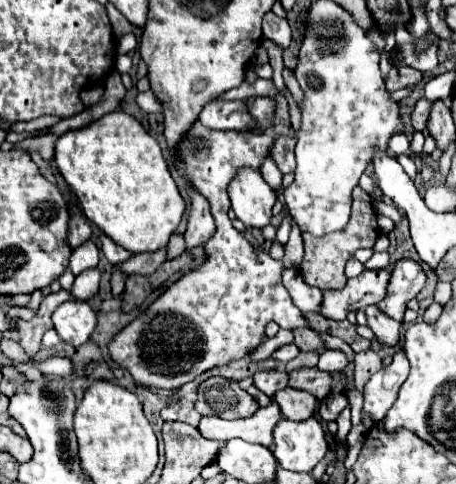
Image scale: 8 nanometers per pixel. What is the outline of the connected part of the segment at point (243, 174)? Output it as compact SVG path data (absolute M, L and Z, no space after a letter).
M242 169L228 185L232 209L236 217L254 229L262 229L272 221L272 207L276 203L274 189L262 179L260 171Z

